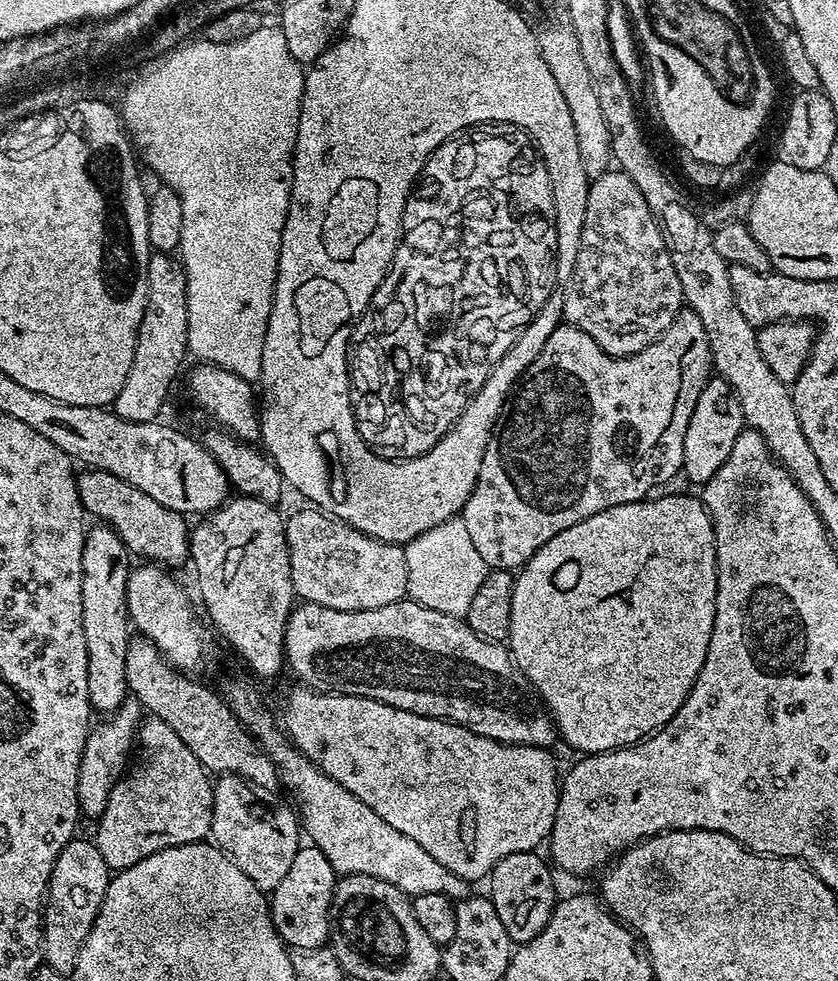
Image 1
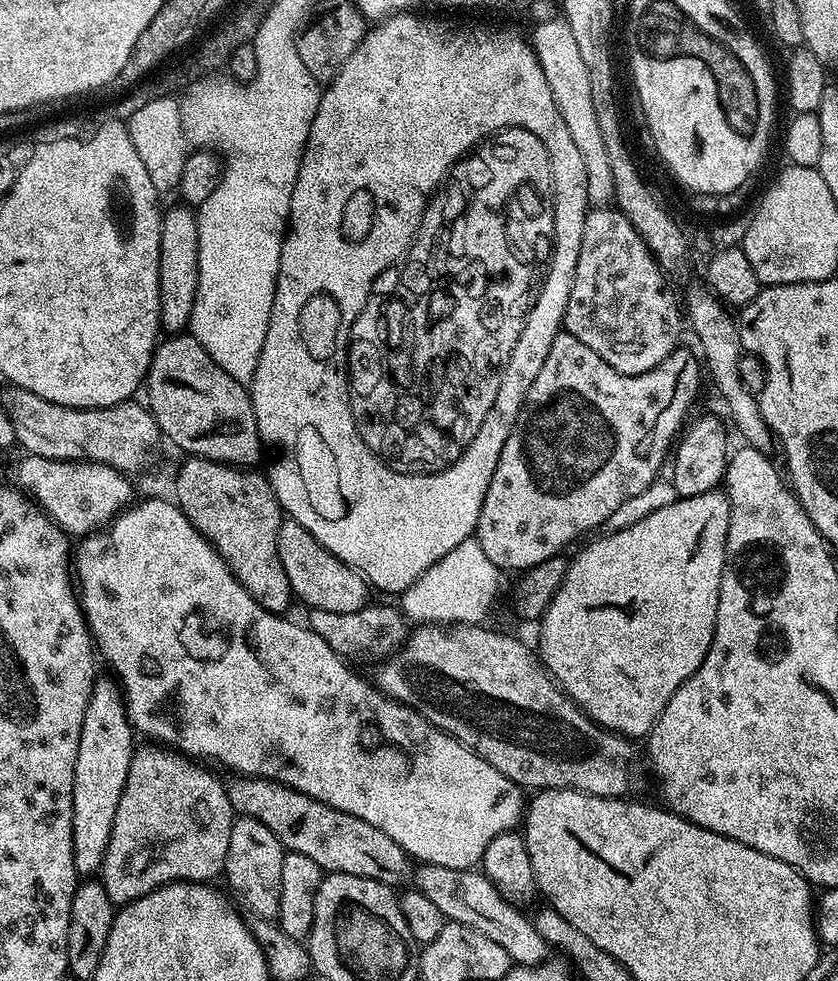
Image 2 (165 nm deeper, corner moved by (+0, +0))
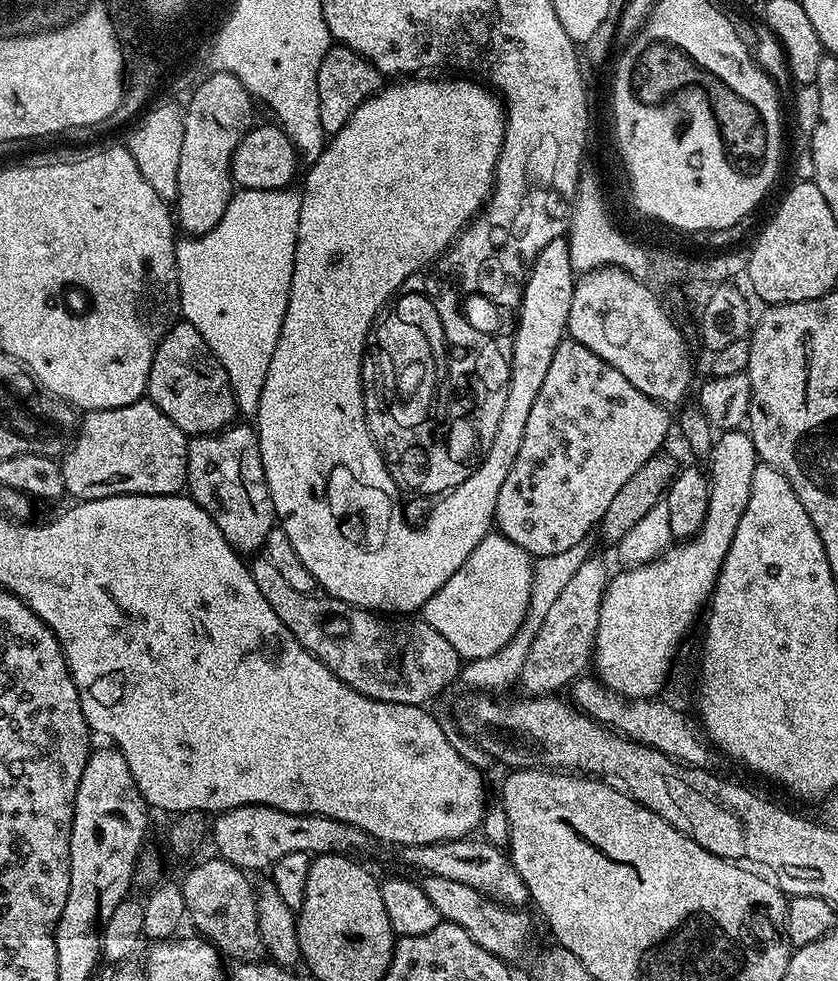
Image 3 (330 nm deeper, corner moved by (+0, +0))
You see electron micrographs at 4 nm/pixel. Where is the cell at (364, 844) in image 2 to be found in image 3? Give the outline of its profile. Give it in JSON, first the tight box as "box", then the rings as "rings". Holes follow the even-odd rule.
{"box":[423,876,532,962],"rings":[[[441,876],[423,877],[426,898],[434,902],[441,921],[462,926],[482,946],[482,950],[490,950],[502,961],[513,962],[528,948],[528,939],[532,936],[532,920],[527,911],[519,908],[505,908],[503,904],[486,899],[478,890],[470,890],[470,886],[462,886],[462,882],[450,882],[450,878]]]}

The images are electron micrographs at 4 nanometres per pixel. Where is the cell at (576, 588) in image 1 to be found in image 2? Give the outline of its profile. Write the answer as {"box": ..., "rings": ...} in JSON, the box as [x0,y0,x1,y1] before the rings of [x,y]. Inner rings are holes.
{"box":[538,490,730,737],"rings":[[[723,490],[707,492],[706,494],[676,499],[672,505],[655,510],[654,513],[647,515],[642,521],[629,528],[600,534],[597,540],[590,541],[576,557],[571,557],[568,560],[564,581],[558,586],[550,606],[538,621],[538,627],[540,627],[538,655],[552,679],[556,681],[559,687],[563,688],[568,697],[594,723],[601,724],[603,728],[608,728],[618,736],[647,737],[656,724],[656,719],[662,714],[662,710],[666,710],[666,702],[670,702],[670,698],[674,698],[676,691],[696,673],[698,666],[702,666],[702,662],[710,650],[710,642],[714,638],[714,630],[716,629],[718,598],[722,586],[722,574],[726,567],[724,551],[728,541],[729,526],[730,502],[728,501],[728,493]]]}

